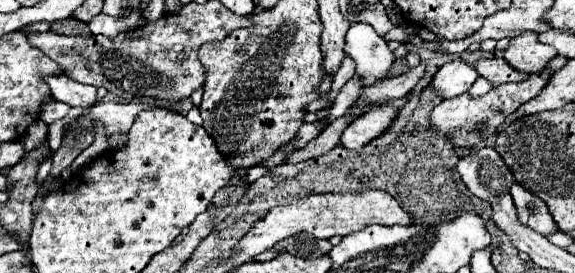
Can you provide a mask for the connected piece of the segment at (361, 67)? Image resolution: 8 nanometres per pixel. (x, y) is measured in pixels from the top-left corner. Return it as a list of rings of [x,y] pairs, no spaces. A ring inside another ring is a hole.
[[[351,24],[345,38],[345,54],[355,62],[355,76],[361,86],[387,80],[395,62],[387,42],[367,24]]]

